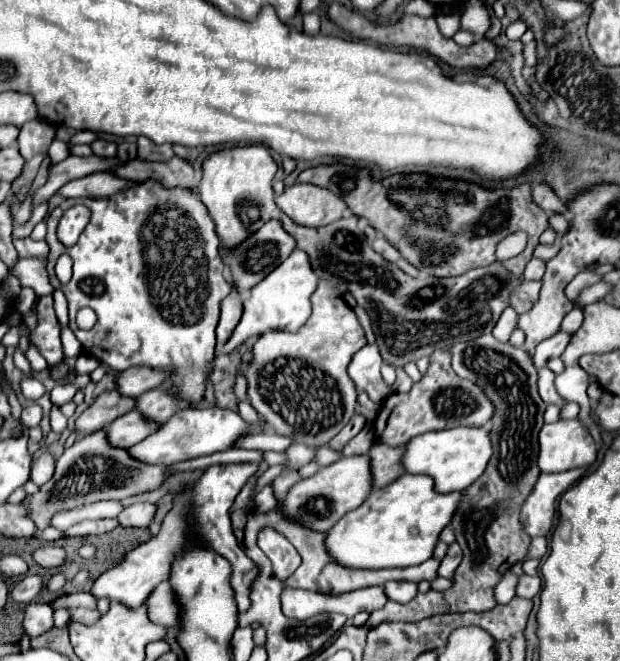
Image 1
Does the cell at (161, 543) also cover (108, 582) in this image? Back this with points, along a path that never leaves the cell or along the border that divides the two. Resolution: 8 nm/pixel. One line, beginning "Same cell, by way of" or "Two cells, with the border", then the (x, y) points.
Same cell, by way of (135, 570)

